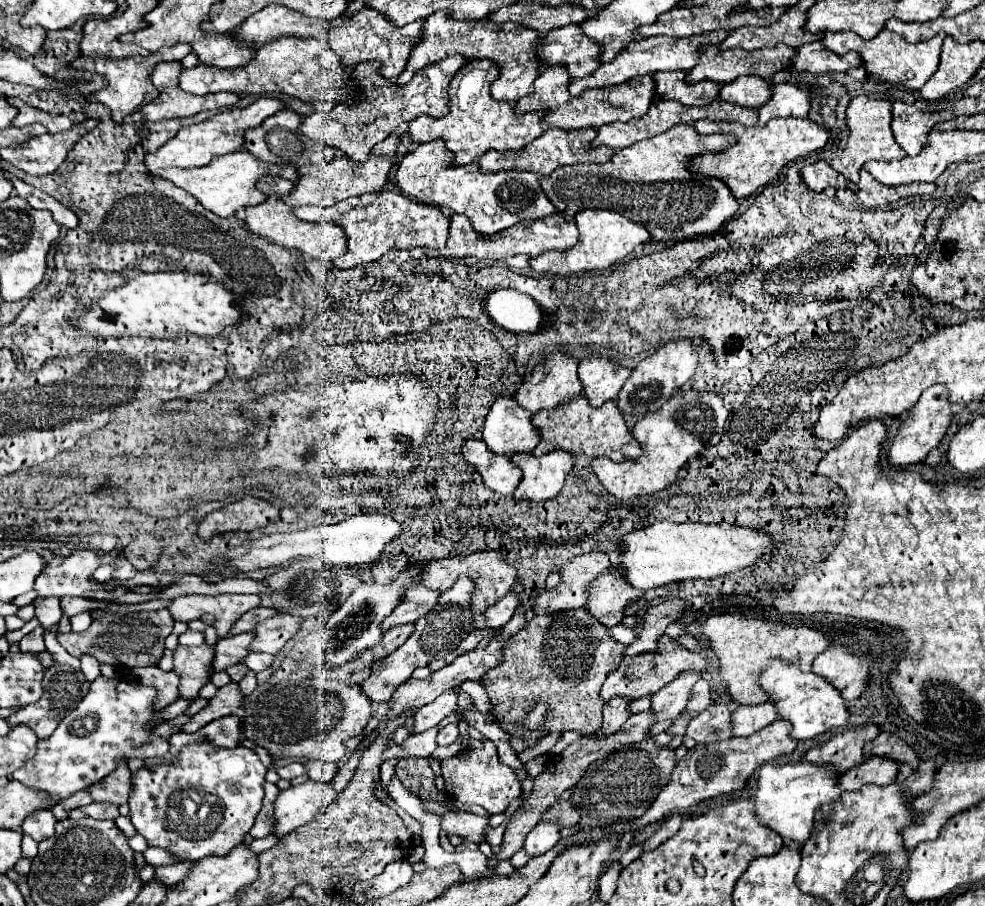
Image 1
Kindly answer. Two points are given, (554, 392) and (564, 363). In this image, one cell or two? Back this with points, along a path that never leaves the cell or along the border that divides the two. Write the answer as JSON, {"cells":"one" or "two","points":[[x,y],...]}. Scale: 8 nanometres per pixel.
{"cells":"one","points":[[552,390]]}

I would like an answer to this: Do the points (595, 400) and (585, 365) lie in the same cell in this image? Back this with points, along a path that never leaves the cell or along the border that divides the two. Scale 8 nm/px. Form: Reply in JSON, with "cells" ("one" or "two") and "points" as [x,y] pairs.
{"cells":"one","points":[[590,392]]}

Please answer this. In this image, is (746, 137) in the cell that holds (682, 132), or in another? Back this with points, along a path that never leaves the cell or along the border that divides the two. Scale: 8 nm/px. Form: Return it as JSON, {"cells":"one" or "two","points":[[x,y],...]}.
{"cells":"two","points":[[694,125],[695,130],[697,130],[697,132],[700,132],[701,134],[718,134]]}

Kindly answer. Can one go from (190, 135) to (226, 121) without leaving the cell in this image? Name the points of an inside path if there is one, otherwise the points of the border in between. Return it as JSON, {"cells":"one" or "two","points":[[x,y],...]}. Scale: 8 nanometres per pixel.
{"cells":"one","points":[[208,130]]}

